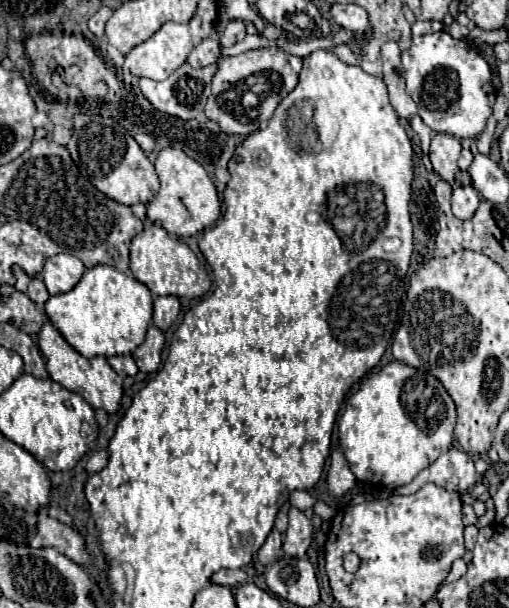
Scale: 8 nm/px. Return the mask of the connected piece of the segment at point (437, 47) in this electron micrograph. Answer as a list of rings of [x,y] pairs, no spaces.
[[[437,31],[413,37],[401,59],[407,93],[417,103],[419,117],[427,127],[459,139],[475,137],[485,129],[485,123],[493,111],[491,69],[471,43],[465,39],[453,39],[447,31]]]

